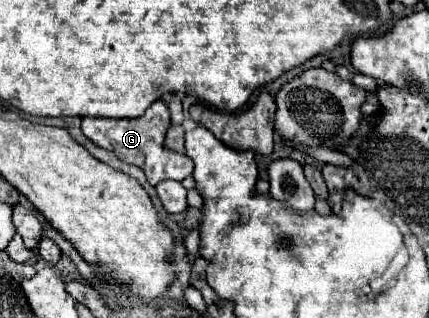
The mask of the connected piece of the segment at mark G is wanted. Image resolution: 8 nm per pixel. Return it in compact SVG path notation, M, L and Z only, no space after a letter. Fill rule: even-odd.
M161 99L155 101L145 111L145 115L141 115L137 119L85 117L81 123L81 131L87 139L91 139L95 145L99 145L103 149L111 149L121 161L139 165L145 171L147 181L151 185L157 185L165 179L183 181L187 175L193 173L193 161L187 155L179 155L179 153L173 153L163 147L163 139L165 139L167 129L169 129L169 109Z

